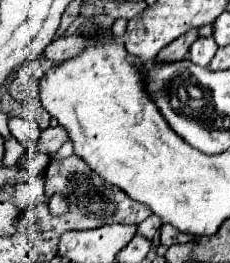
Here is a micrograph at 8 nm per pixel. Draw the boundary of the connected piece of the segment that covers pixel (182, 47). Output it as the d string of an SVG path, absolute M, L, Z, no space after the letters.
M191 28L191 32L185 32L183 36L179 36L177 40L173 40L171 44L167 44L167 48L163 48L157 56L159 62L175 62L175 60L183 60L185 54L189 52L189 46L199 38L197 30Z

